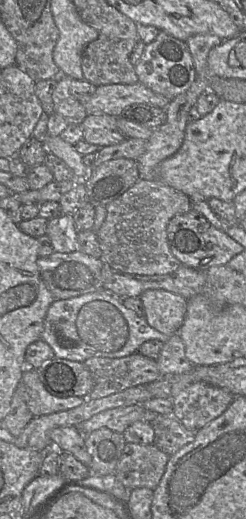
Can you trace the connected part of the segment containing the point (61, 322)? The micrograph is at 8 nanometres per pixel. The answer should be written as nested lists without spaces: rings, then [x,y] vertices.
[[[105,290],[54,300],[47,310],[44,329],[41,333],[41,340],[52,348],[55,357],[79,362],[84,362],[92,357],[121,358],[129,356],[138,352],[140,346],[148,340],[156,339],[166,343],[169,337],[152,328],[145,317],[139,317],[134,311],[126,308],[121,298]]]

